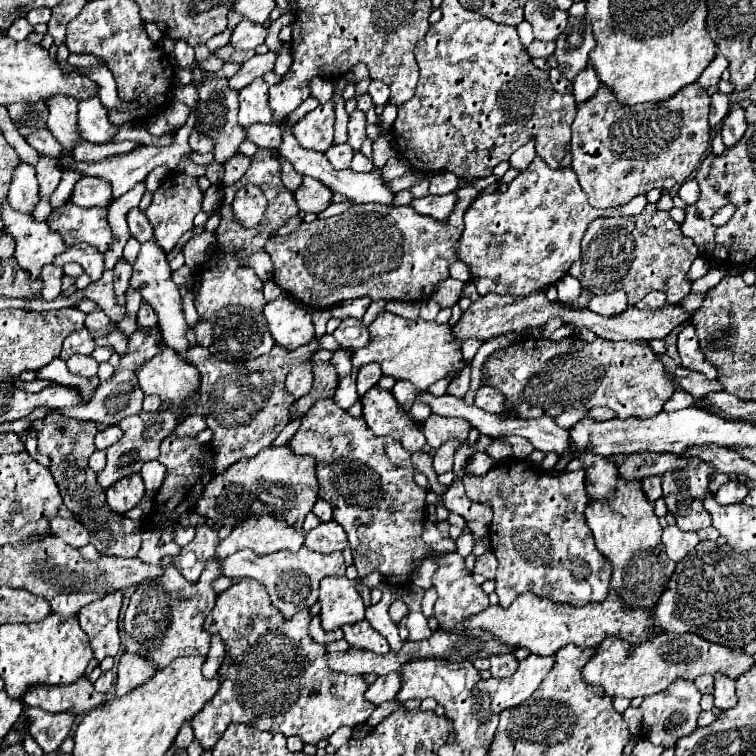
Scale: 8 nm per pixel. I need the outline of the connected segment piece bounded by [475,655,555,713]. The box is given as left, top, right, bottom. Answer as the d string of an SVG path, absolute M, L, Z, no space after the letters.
M529 655L525 661L519 663L519 669L511 677L505 677L505 679L497 679L497 677L481 679L477 683L475 695L489 693L491 709L495 713L501 713L503 709L517 707L523 701L527 701L529 695L535 693L539 683L551 671L553 663L555 663L553 657Z

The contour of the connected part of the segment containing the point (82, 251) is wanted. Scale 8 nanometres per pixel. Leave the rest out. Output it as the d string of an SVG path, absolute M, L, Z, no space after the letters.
M71 245L65 249L65 253L61 253L61 257L57 257L55 265L67 265L67 263L79 263L87 275L91 275L93 281L97 281L103 273L103 253L93 249L91 245Z

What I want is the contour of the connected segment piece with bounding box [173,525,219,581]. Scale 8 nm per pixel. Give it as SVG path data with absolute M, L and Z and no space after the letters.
M197 525L195 539L189 545L185 545L177 557L173 557L173 563L187 581L193 581L193 579L197 581L205 561L215 557L217 545L219 545L217 533L207 525Z

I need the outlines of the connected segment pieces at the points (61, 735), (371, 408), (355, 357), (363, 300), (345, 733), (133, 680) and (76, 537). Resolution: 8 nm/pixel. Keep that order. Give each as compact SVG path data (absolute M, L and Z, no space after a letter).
M25 707L23 715L27 715L29 721L29 735L45 753L59 749L75 719L69 713L47 713L37 707Z
M373 387L361 397L361 403L363 403L363 417L369 425L369 429L377 437L389 435L411 453L423 449L425 435L409 419L405 409L401 409L397 405L397 401L393 399L393 395L389 391Z
M383 311L375 317L375 321L367 327L371 333L371 341L351 353L353 367L361 367L365 363L379 363L383 375L391 375L395 379L407 379L413 383L417 391L425 391L435 381L447 377L451 371L459 371L461 365L461 345L453 341L449 325L437 325L435 321L423 319L403 319L395 313Z
M357 297L357 299L347 299L335 307L331 307L333 317L363 317L371 299L369 297Z
M343 726L339 728L333 735L328 738L329 744L334 746L336 749L342 747L349 739L352 738L353 728Z
M123 653L121 661L119 661L117 683L115 683L117 697L125 697L133 689L137 689L145 681L149 681L149 677L153 677L153 673L155 673L155 667L149 661L145 661L143 657Z
M55 517L51 521L51 531L53 531L53 535L61 537L67 545L77 547L77 549L91 543L91 533L77 519L61 519L61 517Z

